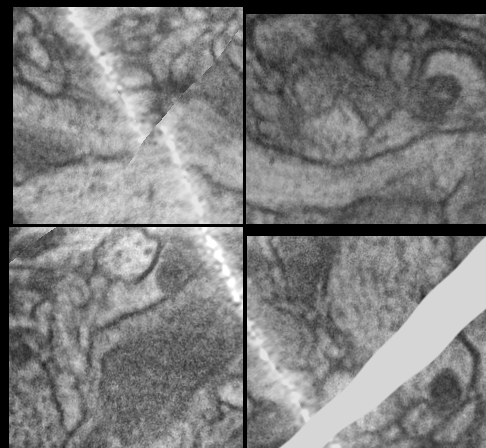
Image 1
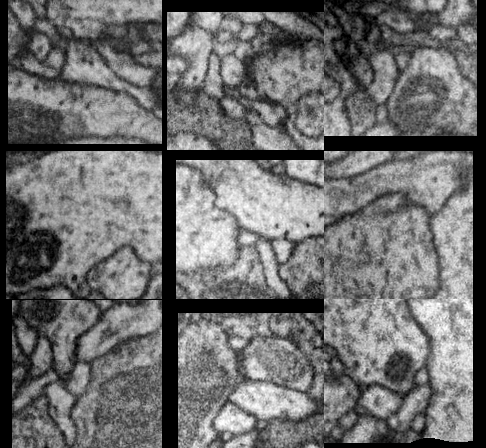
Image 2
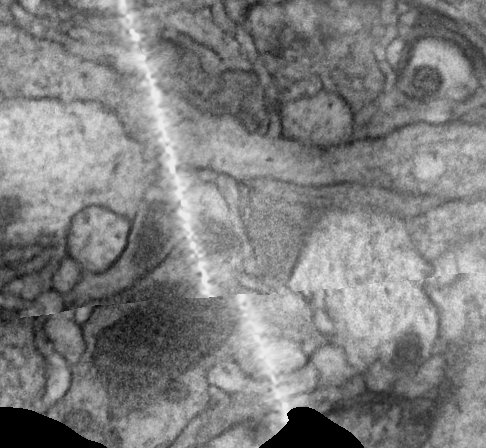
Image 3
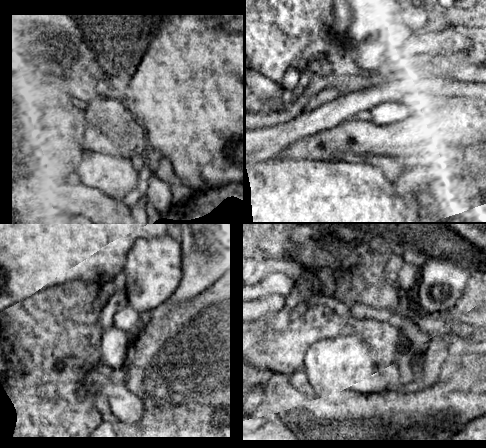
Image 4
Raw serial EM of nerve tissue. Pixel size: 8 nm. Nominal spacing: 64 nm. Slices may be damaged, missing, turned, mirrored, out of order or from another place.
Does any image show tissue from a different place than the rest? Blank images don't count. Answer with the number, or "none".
none

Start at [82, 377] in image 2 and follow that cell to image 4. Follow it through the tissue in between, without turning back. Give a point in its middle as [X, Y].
[116, 341]

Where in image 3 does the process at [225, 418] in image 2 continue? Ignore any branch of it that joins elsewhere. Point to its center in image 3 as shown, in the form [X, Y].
[227, 377]

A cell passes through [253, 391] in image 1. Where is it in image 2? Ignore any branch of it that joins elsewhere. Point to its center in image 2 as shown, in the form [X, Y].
[265, 400]

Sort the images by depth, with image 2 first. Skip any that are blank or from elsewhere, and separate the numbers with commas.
2, 1, 3, 4

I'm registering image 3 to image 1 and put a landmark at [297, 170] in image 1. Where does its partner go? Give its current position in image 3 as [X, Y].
[272, 144]

